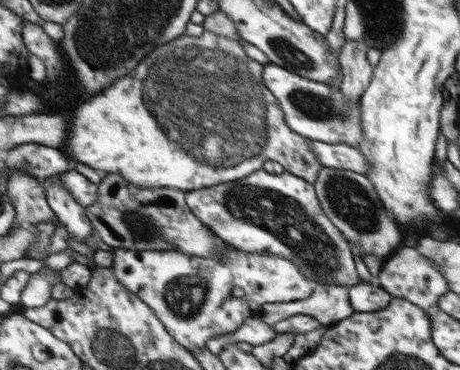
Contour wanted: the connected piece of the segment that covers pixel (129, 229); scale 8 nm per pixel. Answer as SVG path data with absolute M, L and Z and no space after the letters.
M110 174L100 183L100 199L86 207L93 225L98 228L104 242L114 249L126 248L128 251L182 251L196 257L220 257L225 251L222 239L209 228L193 211L182 189L142 189L122 174Z

